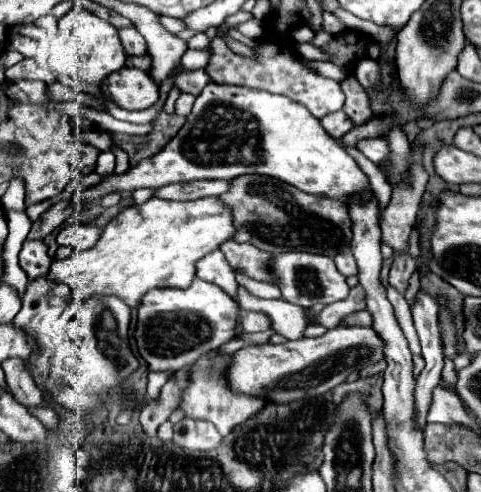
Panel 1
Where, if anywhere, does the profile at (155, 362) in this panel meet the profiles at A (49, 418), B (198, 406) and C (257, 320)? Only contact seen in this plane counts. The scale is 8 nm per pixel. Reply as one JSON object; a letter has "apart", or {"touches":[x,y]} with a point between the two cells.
{"A":"apart","B":{"touches":[201,356]},"C":{"touches":[240,318]}}

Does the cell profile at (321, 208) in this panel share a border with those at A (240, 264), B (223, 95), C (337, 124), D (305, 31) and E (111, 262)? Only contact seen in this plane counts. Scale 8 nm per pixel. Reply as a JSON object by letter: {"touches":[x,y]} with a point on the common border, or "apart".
{"A":{"touches":[252,245]},"B":{"touches":[289,183]},"C":"apart","D":"apart","E":{"touches":[231,215]}}

